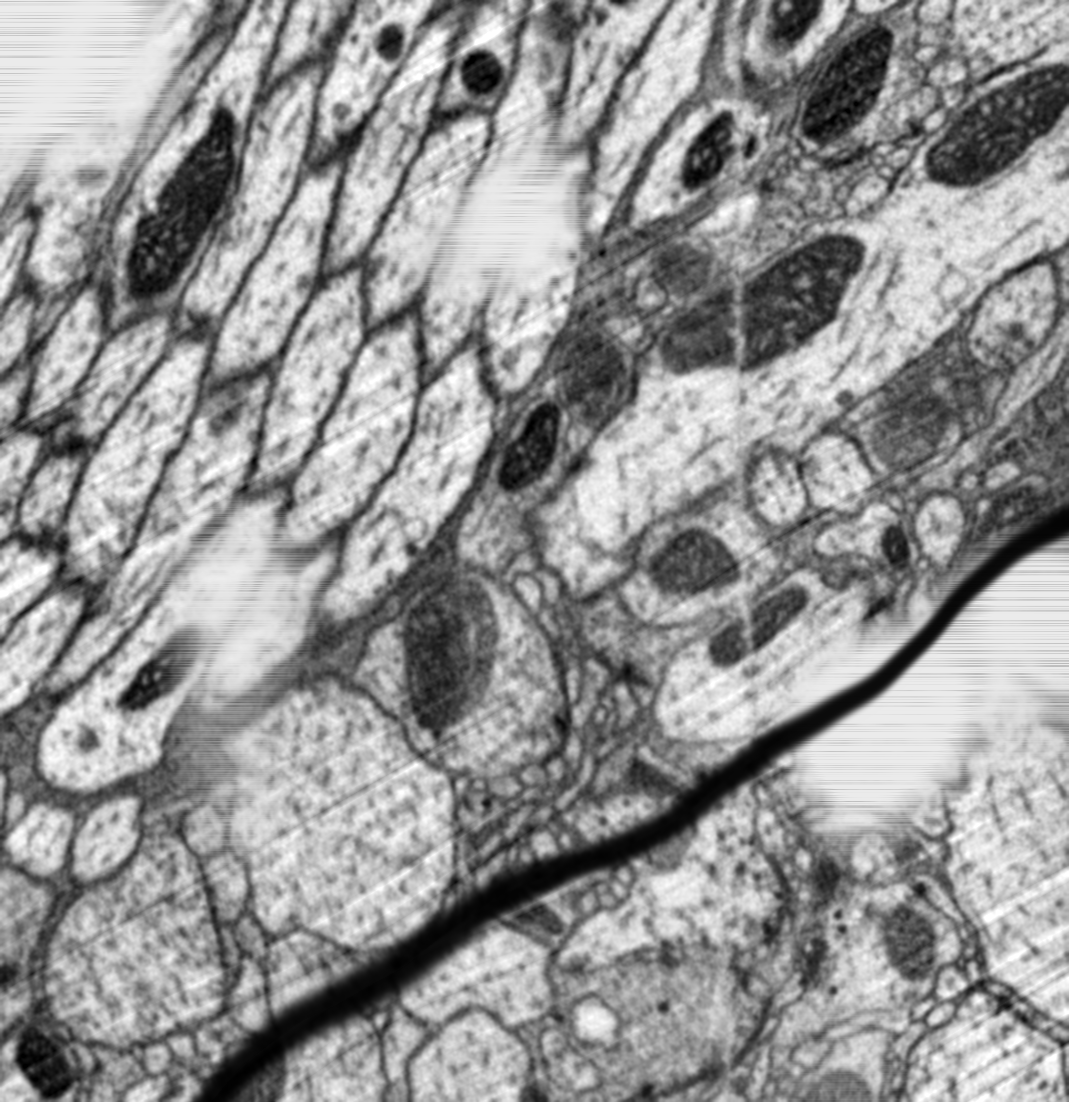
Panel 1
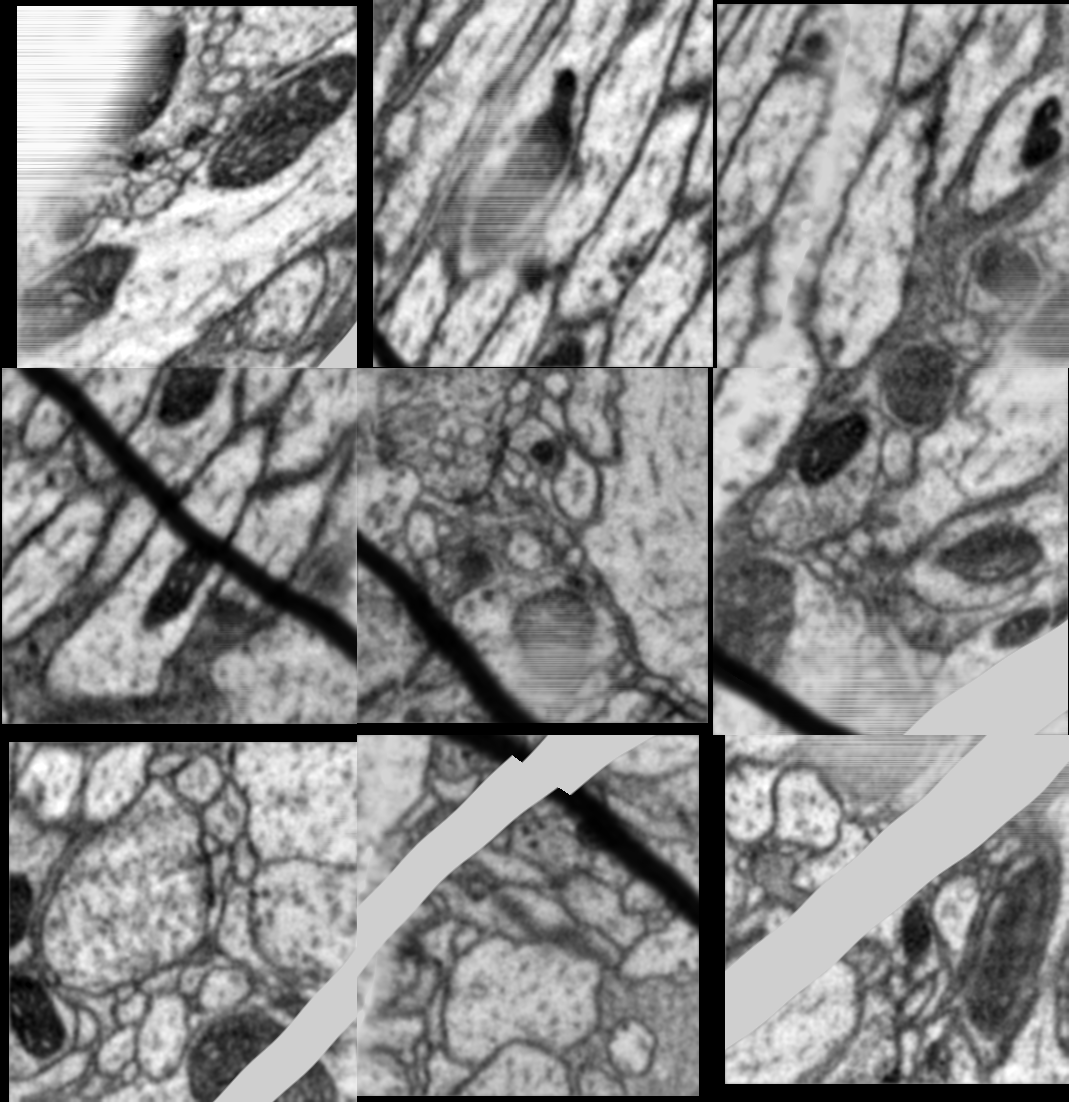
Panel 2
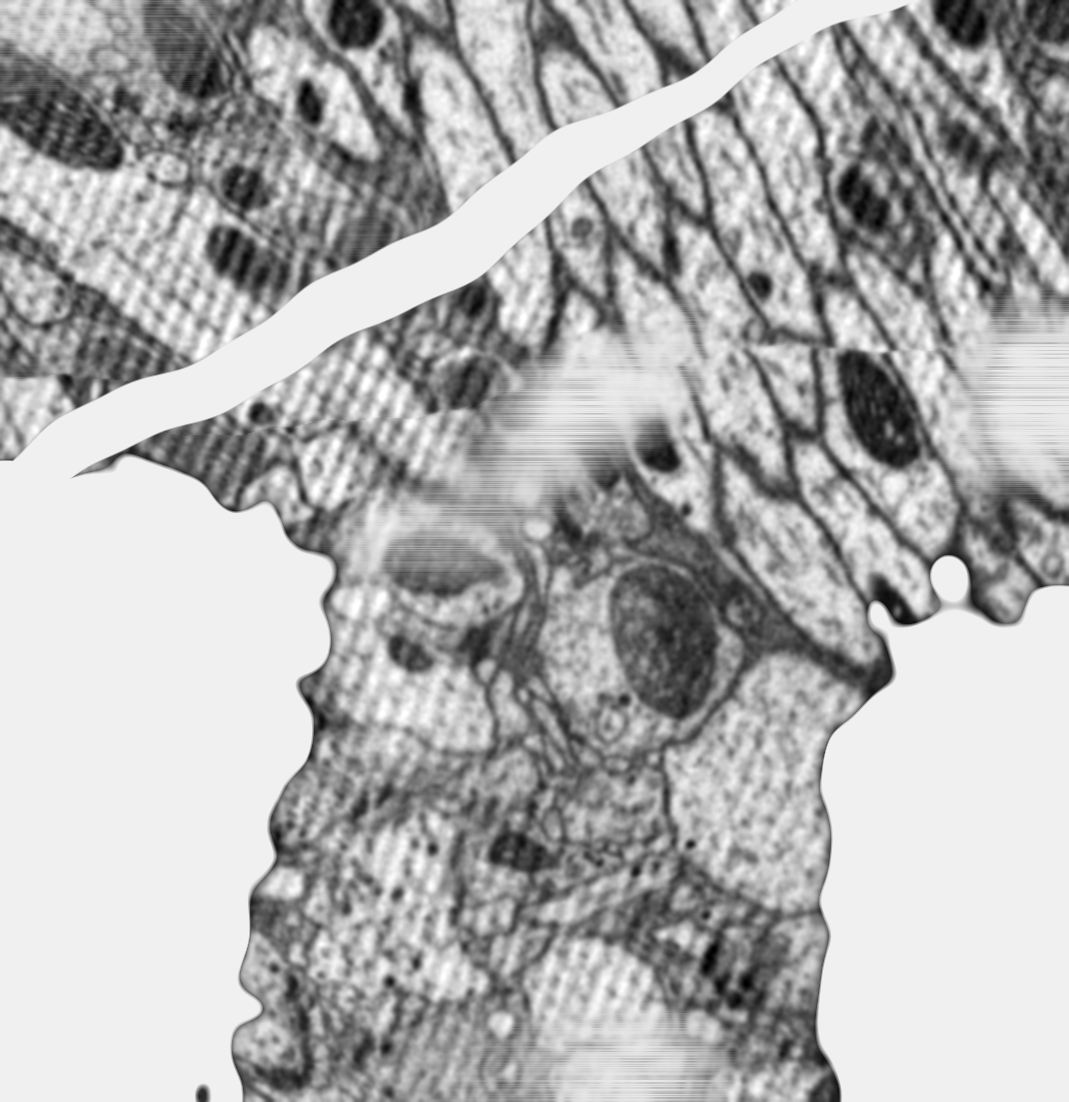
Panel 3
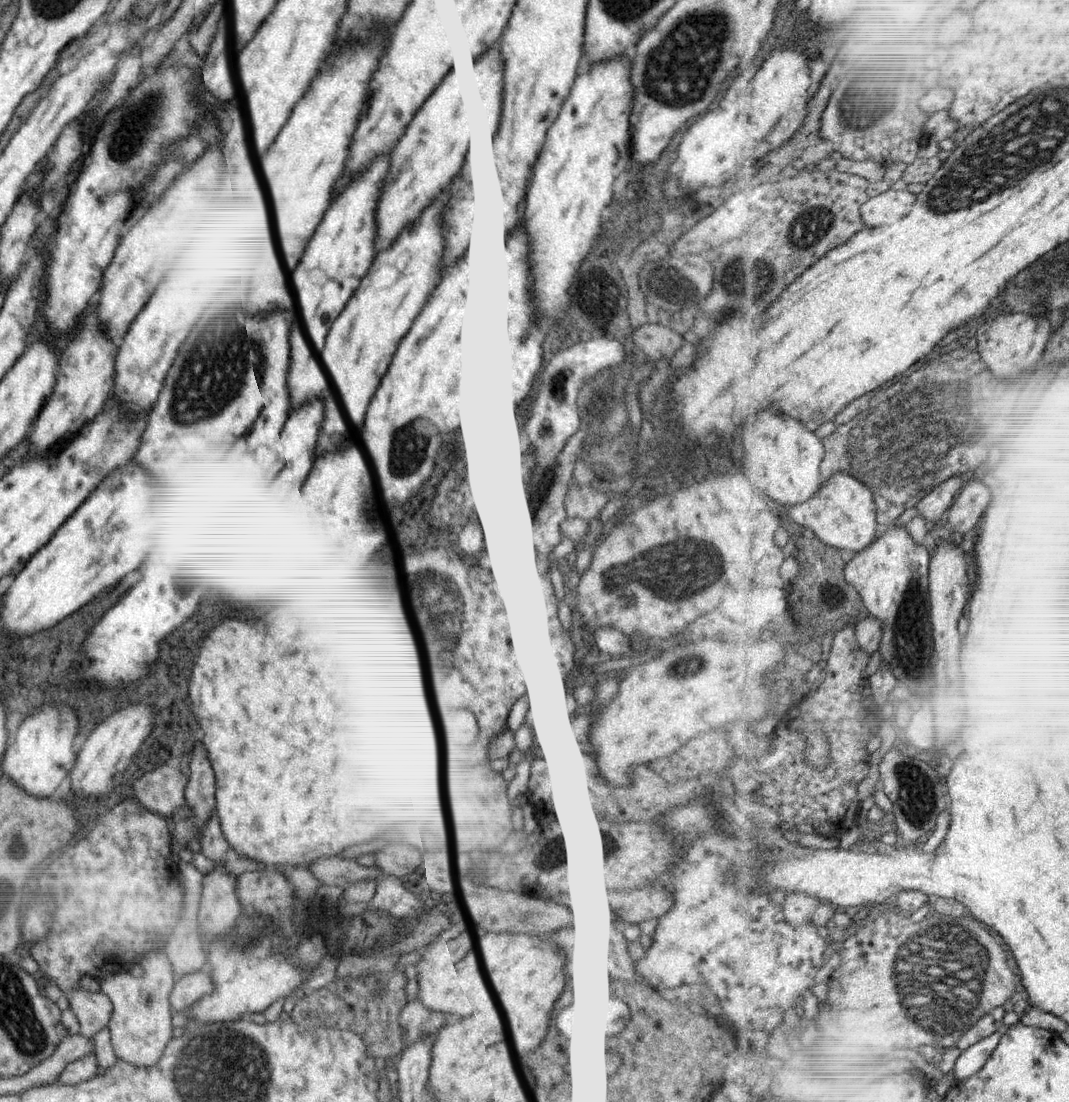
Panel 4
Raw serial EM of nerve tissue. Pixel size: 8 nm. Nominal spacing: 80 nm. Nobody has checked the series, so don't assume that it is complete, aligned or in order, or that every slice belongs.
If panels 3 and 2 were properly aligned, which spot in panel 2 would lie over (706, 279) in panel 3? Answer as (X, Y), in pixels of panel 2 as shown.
(690, 238)

